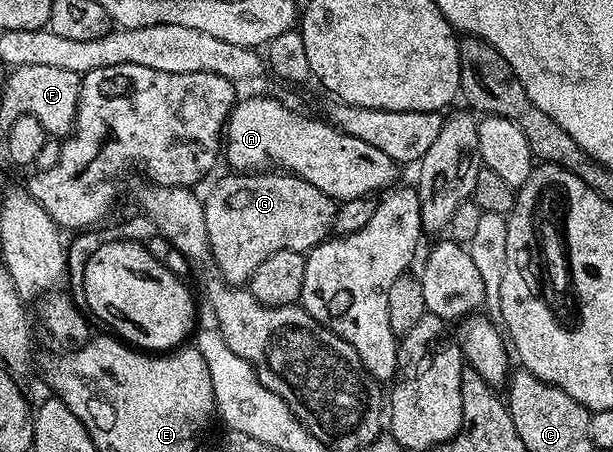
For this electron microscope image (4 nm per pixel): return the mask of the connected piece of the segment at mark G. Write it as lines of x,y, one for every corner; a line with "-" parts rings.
238,171
234,177
222,177
204,197
204,223
208,227
208,243
212,265
219,269
221,280
227,285
245,286
250,276
268,259
281,249
291,249
305,254
321,241
327,240
334,229
336,202
334,198
324,195
320,187
312,187
304,179
293,173
281,171
252,171
246,174

